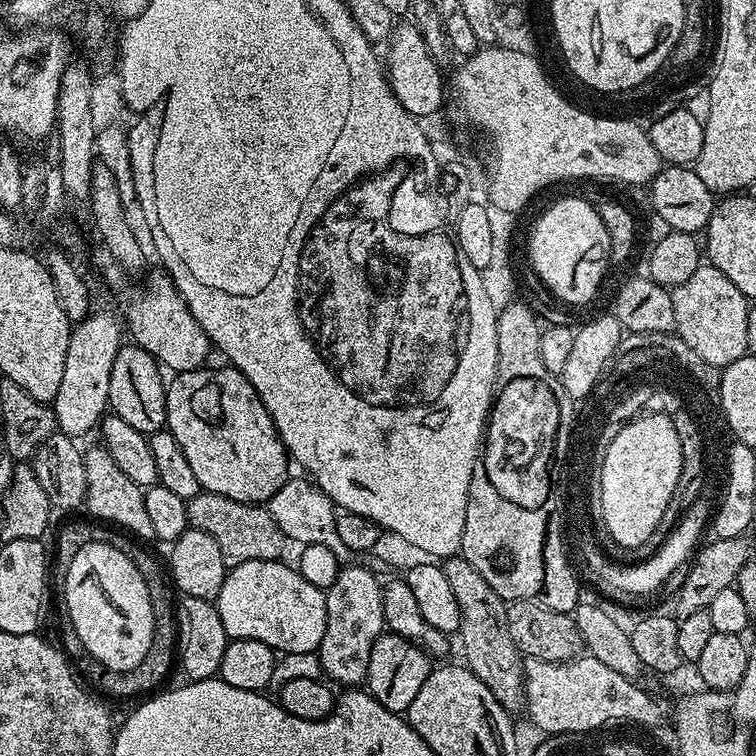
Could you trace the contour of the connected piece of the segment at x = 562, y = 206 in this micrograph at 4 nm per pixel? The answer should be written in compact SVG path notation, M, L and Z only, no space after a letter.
M564 196L559 204L552 204L536 220L532 233L528 236L527 263L542 278L544 285L569 306L584 304L600 288L604 280L604 271L610 268L608 251L610 250L610 234L606 234L606 226L602 226L602 218L598 218L598 210L593 201L583 200L580 196Z

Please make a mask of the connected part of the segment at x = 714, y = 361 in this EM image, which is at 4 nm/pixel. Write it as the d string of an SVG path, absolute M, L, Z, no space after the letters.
M707 262L701 263L700 268L694 270L694 274L690 274L690 278L686 278L686 282L671 289L671 293L674 302L675 335L680 336L682 342L686 342L690 349L694 350L699 357L704 358L710 366L722 370L730 362L742 358L748 352L746 318L750 300L749 297L742 294L742 290L738 290L738 286L734 286L734 282L730 282L730 278L726 278L726 274L722 274L722 270L718 270Z

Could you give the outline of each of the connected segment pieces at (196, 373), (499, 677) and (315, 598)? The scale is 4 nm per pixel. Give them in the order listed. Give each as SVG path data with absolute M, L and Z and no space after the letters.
M205 366L203 368L195 368L189 372L178 372L167 381L166 418L168 422L166 431L174 434L178 446L182 446L182 454L186 454L186 458L190 461L190 466L194 470L194 474L198 477L198 482L203 491L222 494L226 498L234 498L234 502L263 505L270 500L272 495L278 493L279 488L289 480L290 471L288 471L288 464L290 465L290 457L288 455L288 449L285 448L282 438L278 434L278 430L266 410L266 406L262 406L262 398L258 398L258 390L254 390L254 386L250 386L248 379L237 368L231 366L223 367L211 368L211 366Z
M460 554L447 557L442 564L450 594L458 602L460 627L458 637L464 647L463 663L478 677L498 698L498 702L510 714L525 707L524 698L524 660L510 638L508 625L508 604L491 588L490 583L474 566L464 560Z
M255 560L235 565L225 575L222 590L214 601L222 626L233 640L257 640L266 642L280 654L306 654L319 649L322 634L326 634L326 592L325 589L311 585L310 582L290 563L280 560Z

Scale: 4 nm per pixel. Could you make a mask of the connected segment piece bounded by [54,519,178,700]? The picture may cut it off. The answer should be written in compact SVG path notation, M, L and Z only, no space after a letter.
M72 520L69 524L61 526L60 533L56 536L56 552L54 548L55 563L57 560L60 566L66 566L74 558L74 554L78 554L78 550L82 550L82 546L93 544L94 542L104 542L110 546L114 546L114 550L122 550L122 554L126 554L126 558L130 558L130 562L134 562L138 566L138 574L142 574L142 578L146 582L148 589L157 590L156 588L164 588L166 586L169 589L162 589L160 596L158 592L158 603L155 605L156 625L154 626L154 638L150 642L150 650L146 650L146 658L142 658L142 662L138 662L138 666L134 666L130 670L122 670L121 672L118 670L110 670L106 666L102 666L102 662L98 662L94 658L94 654L90 654L86 650L86 646L82 646L82 638L78 638L78 634L72 631L72 623L66 618L61 619L60 640L58 639L59 647L74 665L75 671L79 673L101 697L117 696L120 700L128 700L131 696L140 696L136 698L147 697L149 694L155 693L157 689L163 685L160 683L167 678L168 671L174 668L174 657L178 652L176 617L174 615L174 592L173 589L169 587L169 573L166 571L165 565L161 563L161 561L160 564L156 561L155 554L147 552L147 550L144 549L147 547L145 547L143 543L137 542L131 535L125 534L123 531L117 530L112 526L105 527L105 525L100 522L84 520Z

